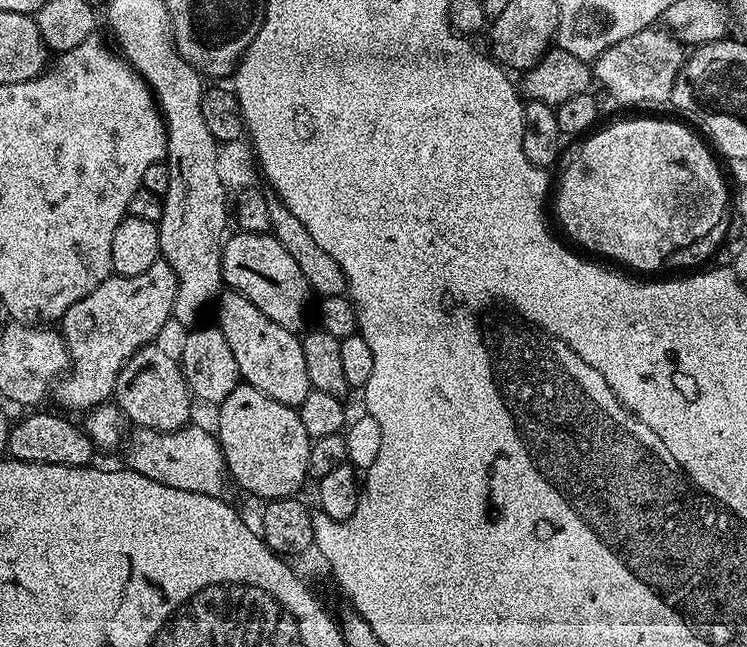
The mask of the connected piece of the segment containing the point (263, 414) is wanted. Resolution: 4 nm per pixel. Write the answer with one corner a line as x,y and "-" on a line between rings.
241,382
219,404
218,412
220,450
231,479
233,476
246,491
261,496
264,502
299,493
304,480
309,479
310,458
310,437
306,434
306,426
302,426
299,411

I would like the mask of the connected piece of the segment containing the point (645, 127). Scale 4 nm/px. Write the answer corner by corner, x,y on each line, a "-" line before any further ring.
620,120
609,128
593,131
583,141
585,144
561,174
560,185
557,188
555,185
554,200
556,196
556,216
565,234
577,240
585,253
597,252
605,256
600,257
605,261
617,260
636,272
652,272
655,268
663,269
674,250
698,242
702,234
707,234
725,219
724,211
730,208
730,192
728,196
728,188
724,185
725,173
722,168
720,173
713,149
687,123
679,123

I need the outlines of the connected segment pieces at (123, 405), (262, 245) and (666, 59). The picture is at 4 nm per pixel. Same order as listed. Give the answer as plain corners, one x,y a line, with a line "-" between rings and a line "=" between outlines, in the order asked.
155,343
145,344
124,362
116,379
114,403
137,428
173,432
193,419
194,397
188,391
188,383
177,357
156,347
=
242,231
229,235
224,241
220,275
223,283
231,291
242,294
250,302
254,302
254,306
258,306
258,310
262,310
262,314
266,314
266,318
278,322
278,326
297,334
303,333
309,327
308,299
313,299
314,293
309,288
306,278
302,278
302,270
298,270
294,258
290,258
290,254
286,254
282,242
278,242
275,236
267,232
=
663,27
643,28
630,38
610,45
594,61
594,80
608,91
612,100
628,108
648,108
651,104
667,105
672,99
674,82
686,59
685,45

